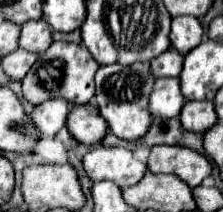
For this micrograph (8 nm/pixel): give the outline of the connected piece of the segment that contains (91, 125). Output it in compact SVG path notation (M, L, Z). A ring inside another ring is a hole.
M89 102L89 108L87 106L71 108L67 118L67 130L79 144L93 146L93 144L99 144L107 134L107 124L99 114L97 104Z

